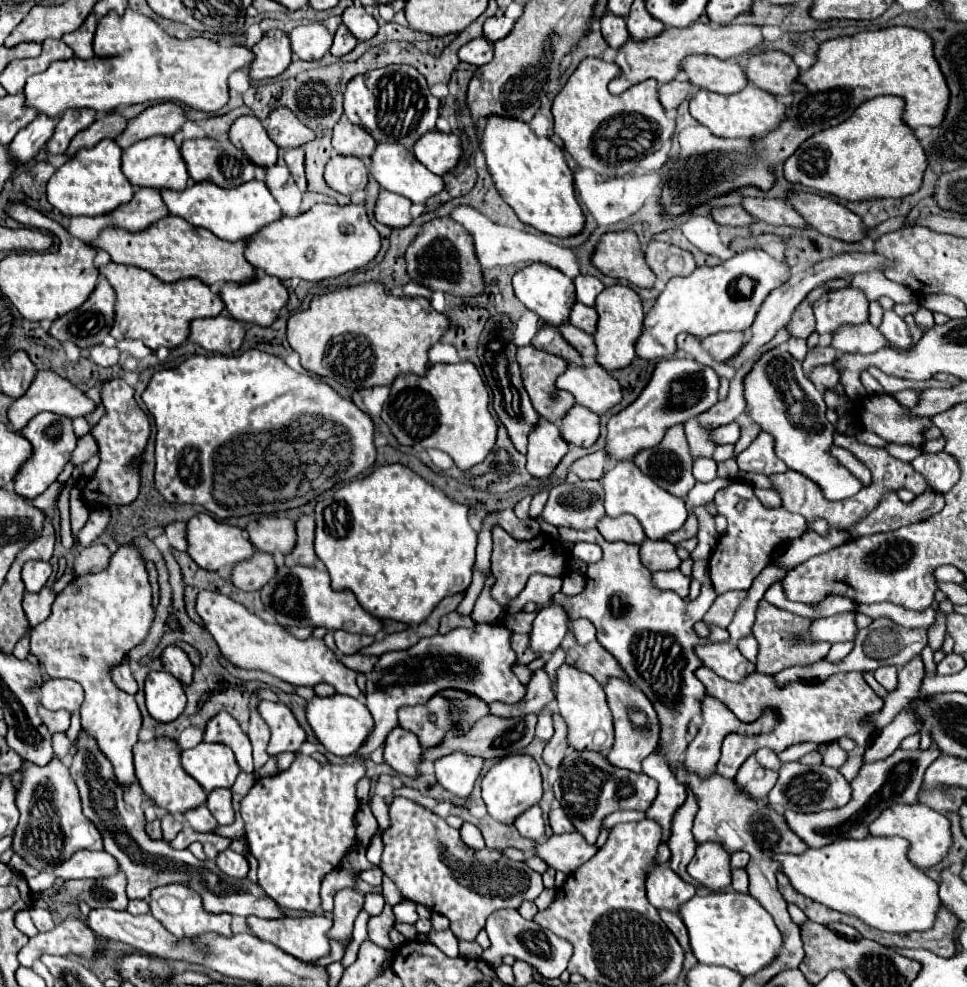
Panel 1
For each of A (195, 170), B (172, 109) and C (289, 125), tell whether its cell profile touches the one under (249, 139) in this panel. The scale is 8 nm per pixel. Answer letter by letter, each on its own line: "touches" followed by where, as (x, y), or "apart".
A: touches (242, 151)
B: apart
C: touches (270, 137)

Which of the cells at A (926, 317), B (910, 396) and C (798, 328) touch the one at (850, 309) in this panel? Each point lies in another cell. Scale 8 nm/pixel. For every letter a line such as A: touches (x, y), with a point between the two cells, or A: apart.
A: apart
B: apart
C: touches (813, 311)

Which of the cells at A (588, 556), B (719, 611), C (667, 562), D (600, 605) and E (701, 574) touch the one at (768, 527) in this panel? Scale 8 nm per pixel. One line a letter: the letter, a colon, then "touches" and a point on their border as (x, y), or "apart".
A: apart
B: touches (732, 590)
C: apart
D: touches (714, 589)
E: touches (709, 573)

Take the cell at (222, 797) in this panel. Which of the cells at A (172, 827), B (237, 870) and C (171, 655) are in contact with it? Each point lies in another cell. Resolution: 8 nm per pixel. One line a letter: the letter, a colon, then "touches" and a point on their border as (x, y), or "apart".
A: apart
B: apart
C: apart

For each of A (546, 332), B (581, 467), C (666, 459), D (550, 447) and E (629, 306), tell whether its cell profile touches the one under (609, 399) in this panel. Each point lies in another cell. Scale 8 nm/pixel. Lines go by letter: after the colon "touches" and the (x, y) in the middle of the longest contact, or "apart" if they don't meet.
A: touches (577, 364)
B: apart
C: apart
D: apart
E: touches (603, 367)

